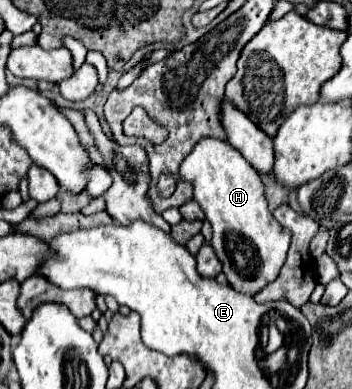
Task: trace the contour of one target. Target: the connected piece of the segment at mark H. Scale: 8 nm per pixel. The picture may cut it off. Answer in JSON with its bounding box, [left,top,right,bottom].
[179,137,291,295]

